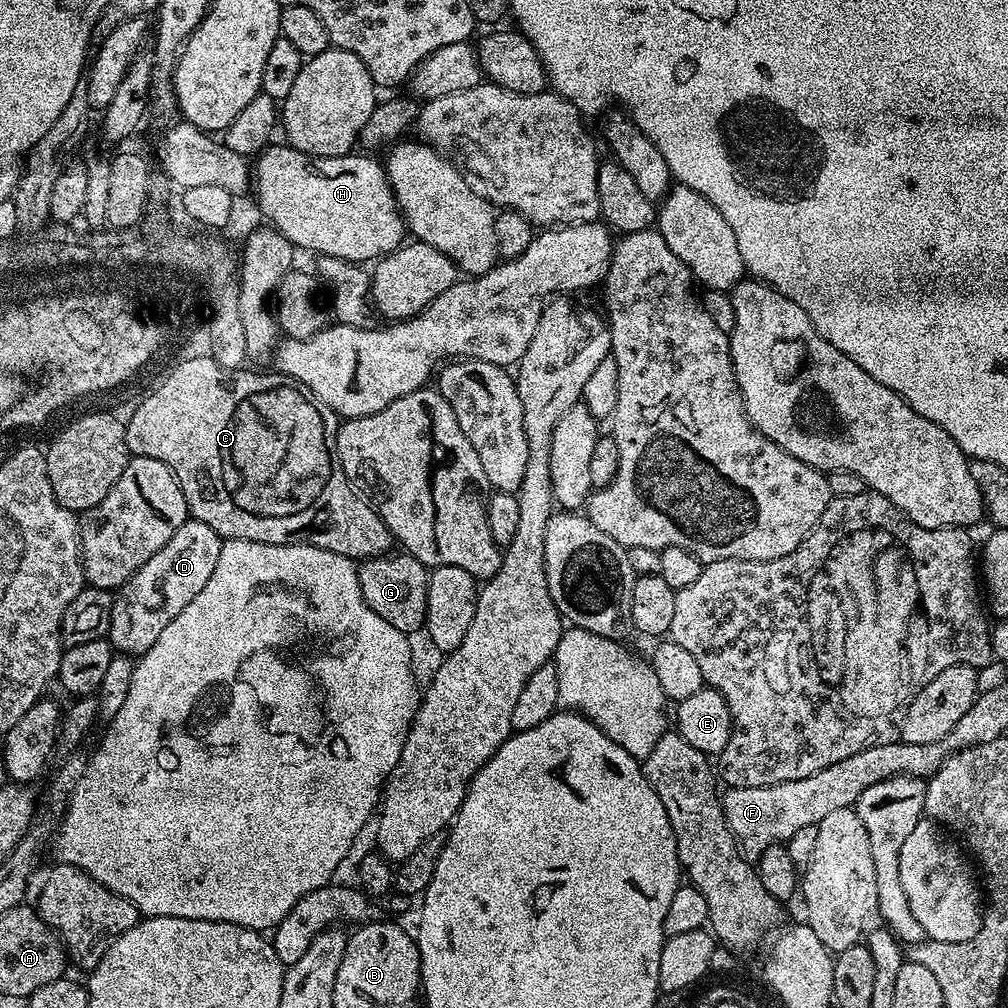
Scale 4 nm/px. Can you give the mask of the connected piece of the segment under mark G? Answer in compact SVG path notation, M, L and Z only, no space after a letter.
M407 554L371 557L359 565L358 582L362 598L378 618L386 618L394 630L405 634L421 631L426 618L426 594L428 593L428 565L418 562L418 558Z

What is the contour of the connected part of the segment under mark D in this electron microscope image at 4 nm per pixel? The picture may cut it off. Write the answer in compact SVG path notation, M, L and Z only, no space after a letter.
M187 519L178 530L174 530L174 538L149 558L126 583L115 593L114 610L110 614L110 630L106 637L117 653L124 653L139 658L158 642L158 637L183 608L206 586L210 574L214 574L214 565L218 562L218 554L222 554L224 541L218 533L210 530L206 522Z

